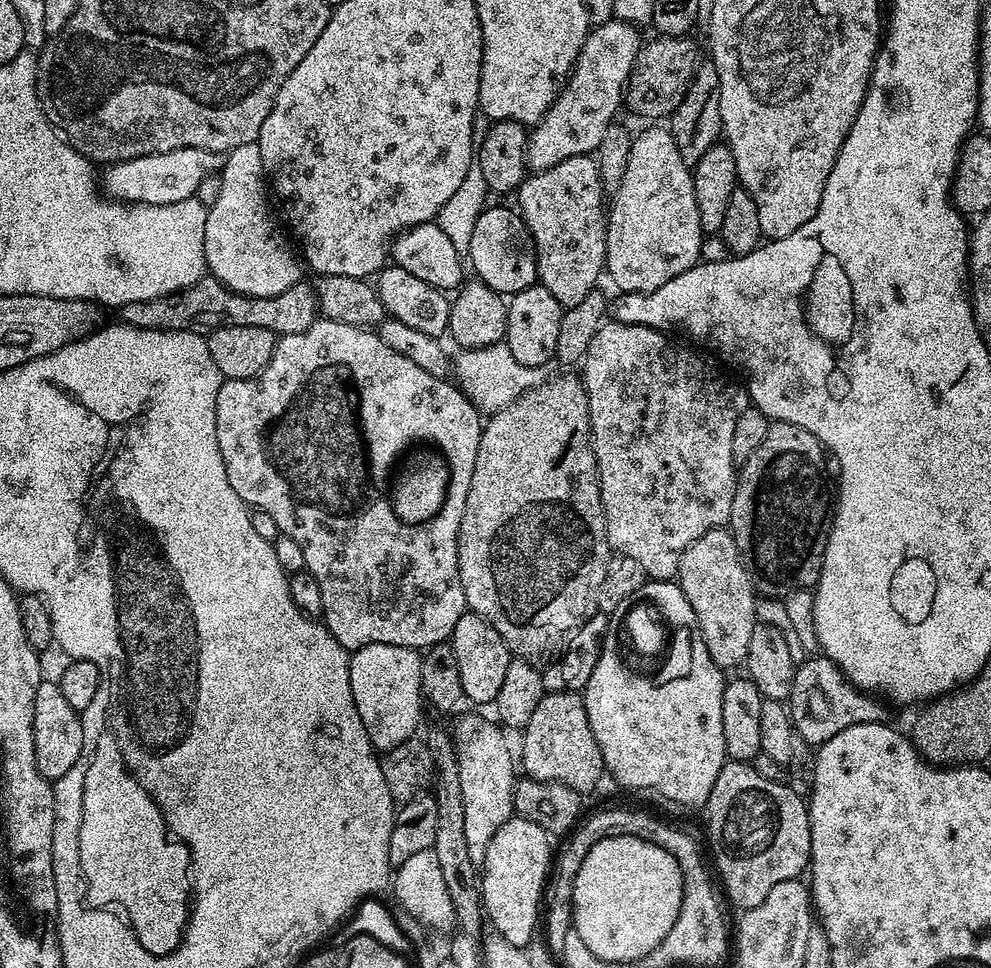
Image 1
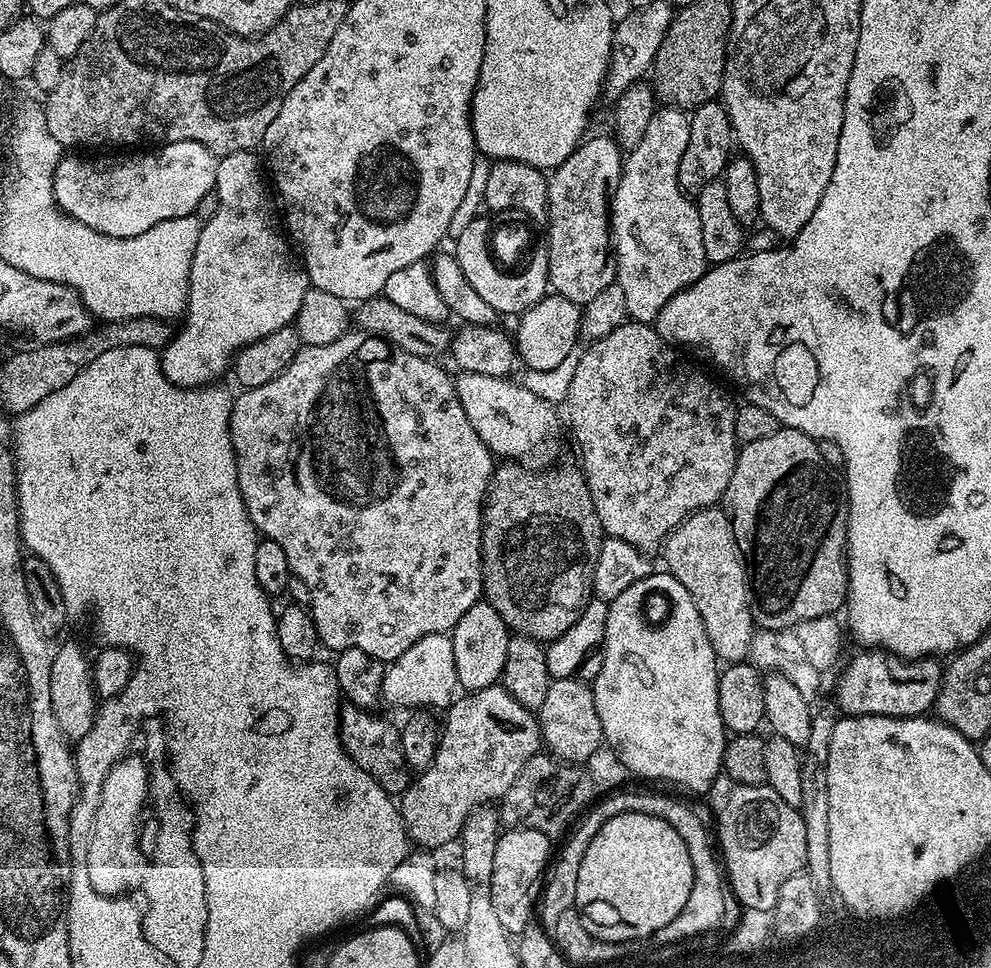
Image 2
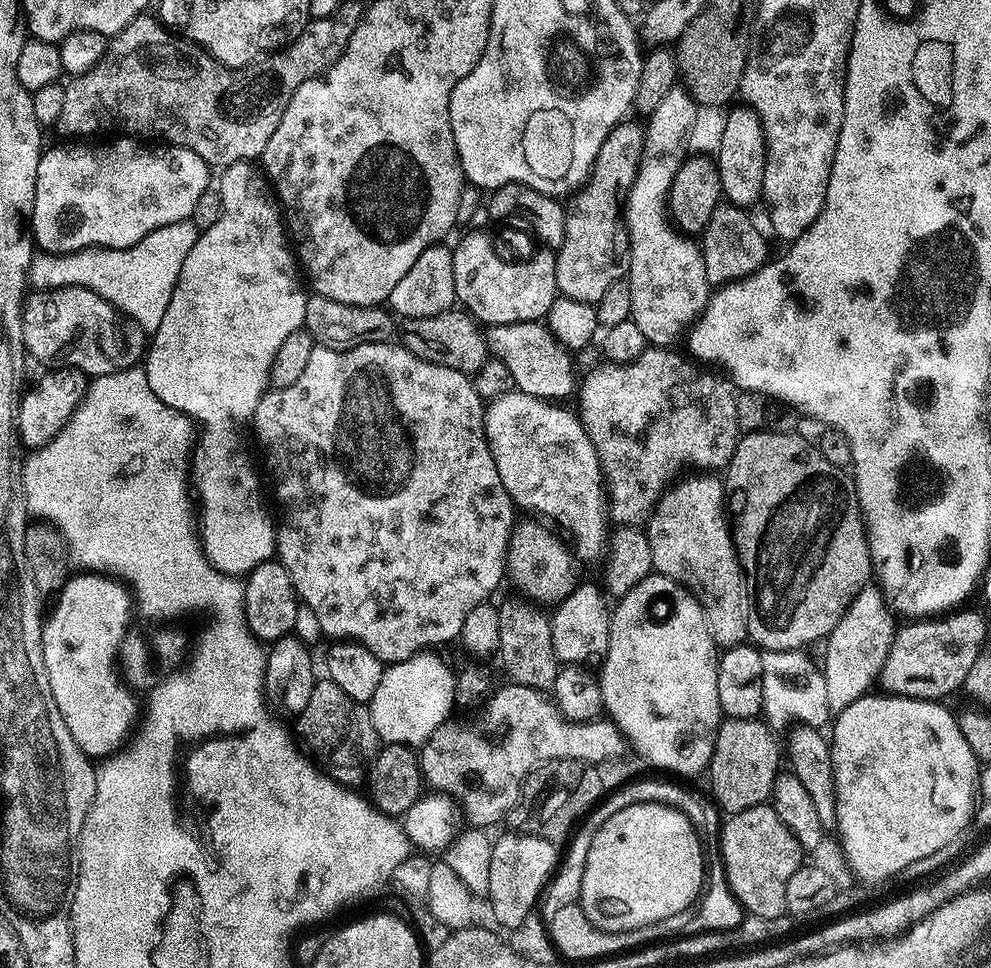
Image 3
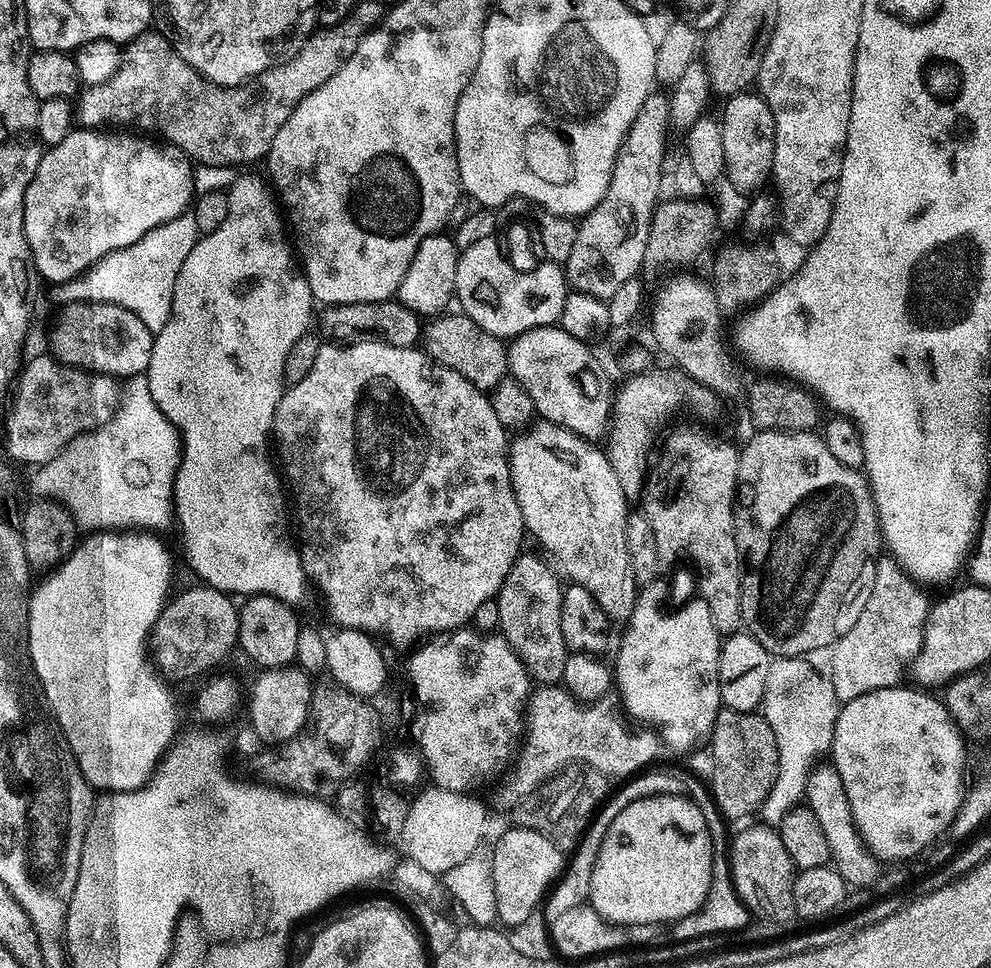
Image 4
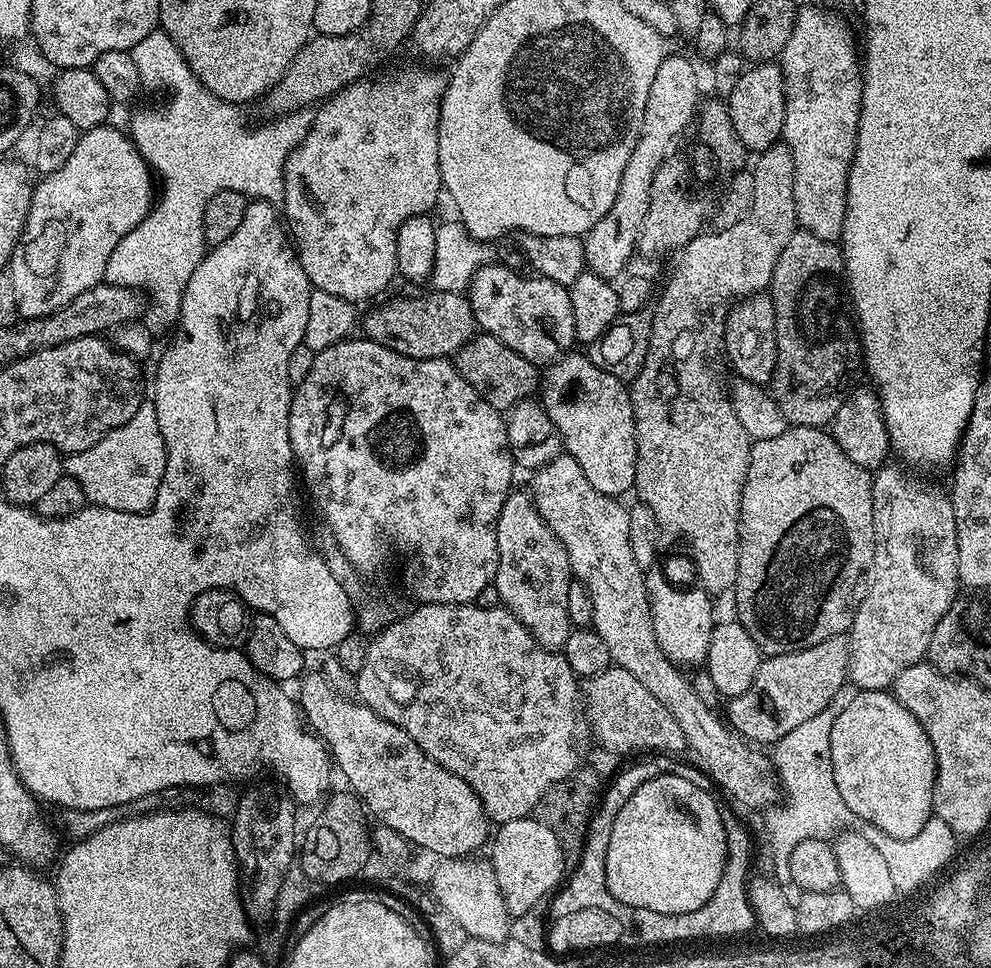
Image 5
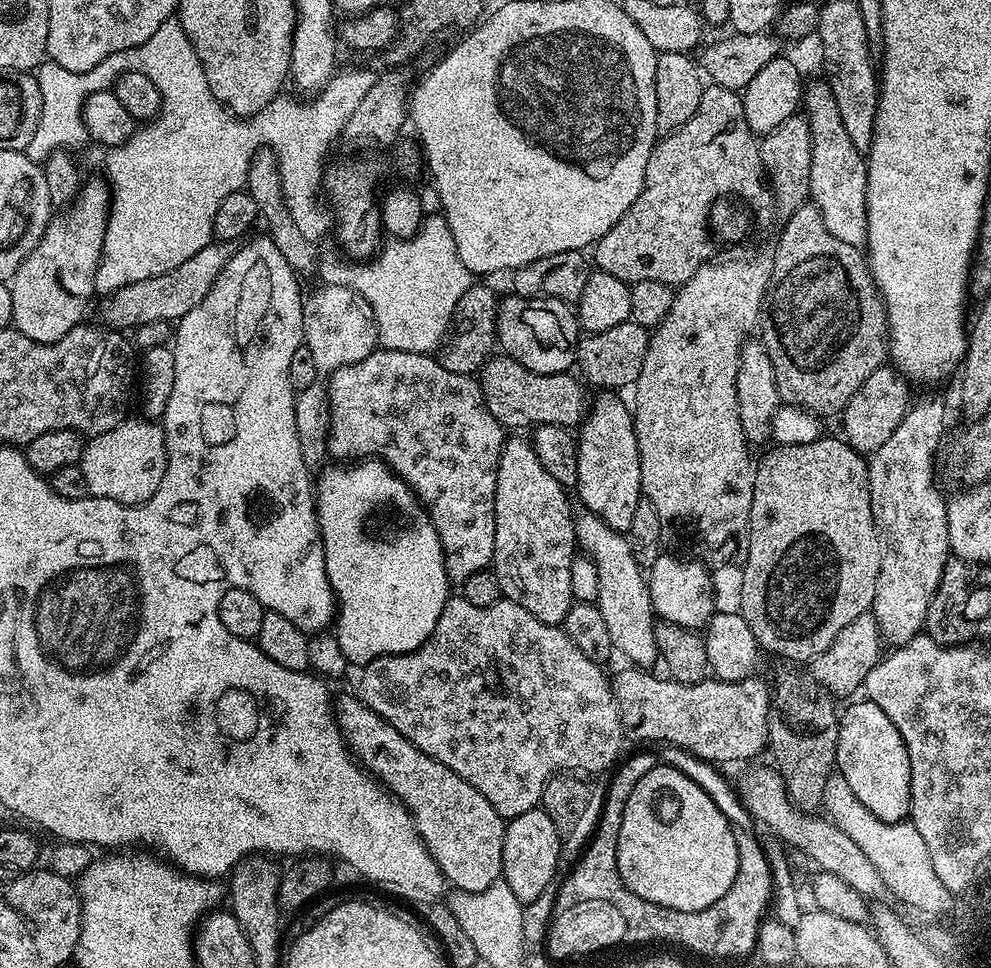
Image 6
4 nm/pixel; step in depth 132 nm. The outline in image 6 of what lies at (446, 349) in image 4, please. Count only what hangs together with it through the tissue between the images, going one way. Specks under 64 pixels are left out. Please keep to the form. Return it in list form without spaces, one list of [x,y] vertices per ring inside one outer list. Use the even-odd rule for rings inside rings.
[[[496,354],[480,369],[478,383],[490,414],[494,414],[496,421],[503,424],[505,429],[524,430],[520,428],[560,424],[572,430],[583,421],[590,407],[590,396],[584,393],[585,385],[573,376],[568,372],[538,374],[534,370],[526,370],[526,366],[506,355]]]

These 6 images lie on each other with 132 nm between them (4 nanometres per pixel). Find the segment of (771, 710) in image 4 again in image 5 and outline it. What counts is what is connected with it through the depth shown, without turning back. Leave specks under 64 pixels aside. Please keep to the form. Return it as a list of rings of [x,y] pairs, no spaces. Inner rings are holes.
[[[851,683],[844,684],[842,690],[834,694],[830,706],[822,710],[822,714],[814,714],[814,718],[810,718],[810,722],[802,722],[802,726],[794,726],[794,730],[790,730],[790,734],[783,736],[771,749],[770,757],[778,777],[779,787],[782,789],[782,802],[767,809],[768,817],[764,820],[764,828],[768,831],[768,844],[772,847],[773,858],[776,859],[774,876],[777,881],[788,880],[788,856],[790,850],[798,846],[798,842],[815,836],[835,837],[851,825],[848,823],[853,823],[852,811],[848,809],[846,802],[842,802],[842,794],[838,794],[838,786],[834,782],[834,766],[830,762],[830,730],[834,730],[834,718],[838,718],[838,714],[842,714],[842,710],[850,706],[856,694],[857,689]]]

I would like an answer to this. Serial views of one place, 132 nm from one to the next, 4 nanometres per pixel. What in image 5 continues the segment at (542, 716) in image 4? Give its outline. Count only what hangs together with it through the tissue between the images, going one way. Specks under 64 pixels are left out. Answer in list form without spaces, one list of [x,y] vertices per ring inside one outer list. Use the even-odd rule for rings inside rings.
[[[613,666],[602,674],[587,677],[583,681],[582,692],[586,697],[586,712],[590,717],[591,731],[594,736],[596,732],[597,742],[606,751],[624,756],[627,752],[640,752],[643,748],[652,748],[648,750],[655,750],[660,754],[677,754],[676,752],[685,750],[686,741],[678,722],[674,722],[674,714],[670,714],[670,710],[666,710],[666,706],[662,706],[662,702],[658,702],[658,698],[654,698],[654,694],[650,694],[650,690],[646,690],[646,686],[642,686],[642,682],[638,682],[638,678],[630,674],[630,670]]]

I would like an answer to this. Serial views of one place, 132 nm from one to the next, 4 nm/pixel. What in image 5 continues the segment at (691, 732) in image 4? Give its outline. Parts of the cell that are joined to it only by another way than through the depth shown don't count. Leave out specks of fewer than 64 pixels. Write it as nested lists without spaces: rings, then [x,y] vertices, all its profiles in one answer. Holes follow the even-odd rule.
[[[657,566],[647,569],[644,577],[658,646],[662,646],[664,653],[677,666],[685,666],[684,664],[703,665],[708,659],[710,638],[714,627],[714,619],[712,620],[713,597],[699,586],[675,588],[664,577],[662,568]]]

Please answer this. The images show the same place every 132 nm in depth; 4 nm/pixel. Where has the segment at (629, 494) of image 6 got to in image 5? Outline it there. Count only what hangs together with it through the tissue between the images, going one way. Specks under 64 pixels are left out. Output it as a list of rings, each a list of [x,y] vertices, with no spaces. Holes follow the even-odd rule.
[[[565,354],[543,369],[544,409],[550,414],[550,422],[554,422],[560,432],[563,451],[582,466],[582,474],[586,474],[590,486],[607,496],[623,497],[623,492],[631,493],[636,483],[636,423],[629,385],[594,366],[587,355],[572,355]]]

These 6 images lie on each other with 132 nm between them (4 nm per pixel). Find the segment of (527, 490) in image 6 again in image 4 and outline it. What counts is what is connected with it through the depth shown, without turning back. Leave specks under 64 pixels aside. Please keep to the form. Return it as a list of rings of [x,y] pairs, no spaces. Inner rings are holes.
[[[525,551],[510,566],[510,572],[506,574],[500,593],[495,598],[500,619],[498,632],[506,638],[506,642],[510,642],[537,685],[556,686],[564,679],[566,658],[570,651],[566,638],[562,638],[564,588],[557,569],[543,555],[540,556]]]

